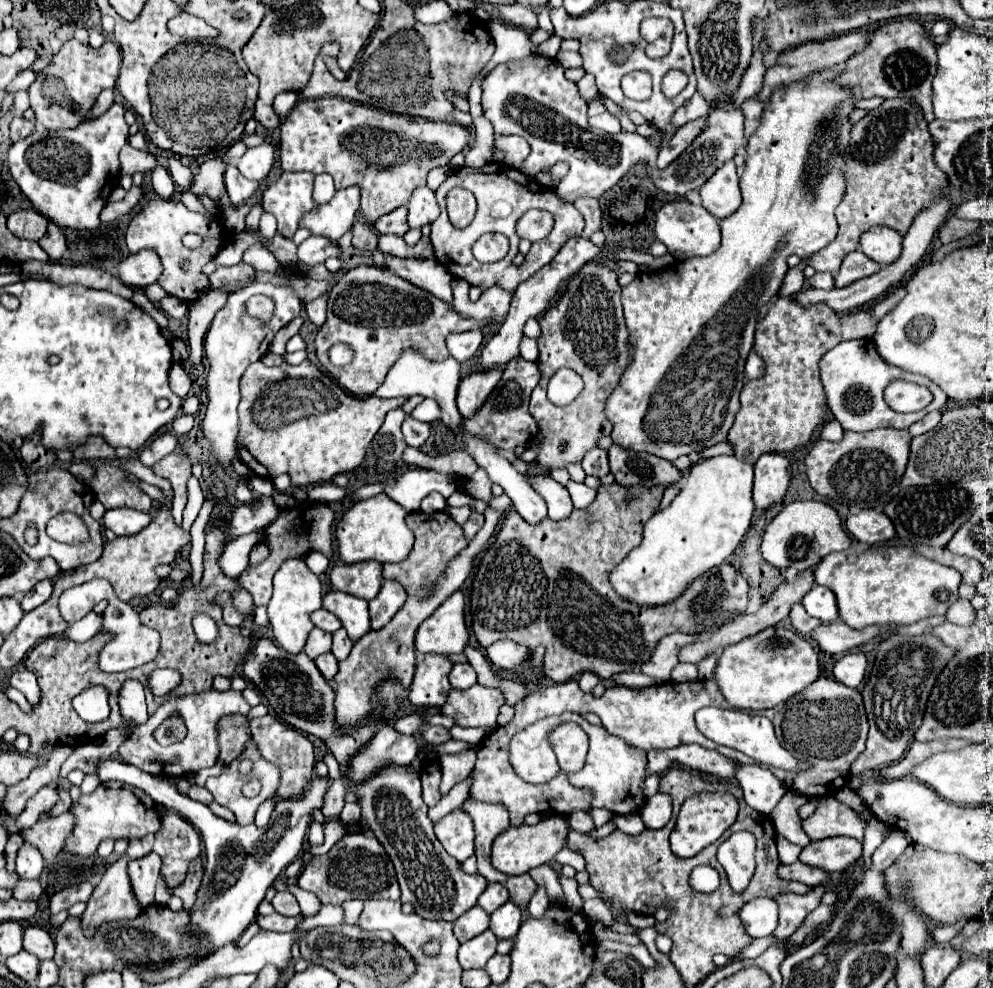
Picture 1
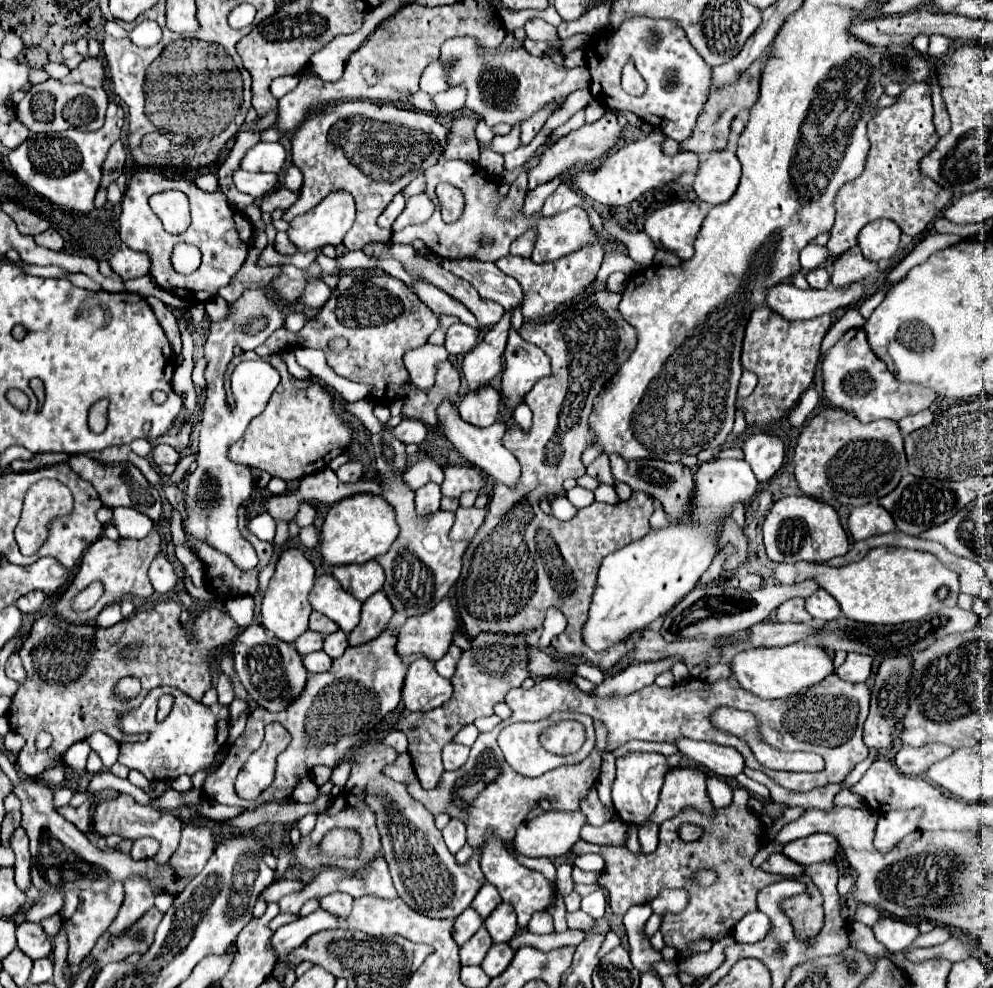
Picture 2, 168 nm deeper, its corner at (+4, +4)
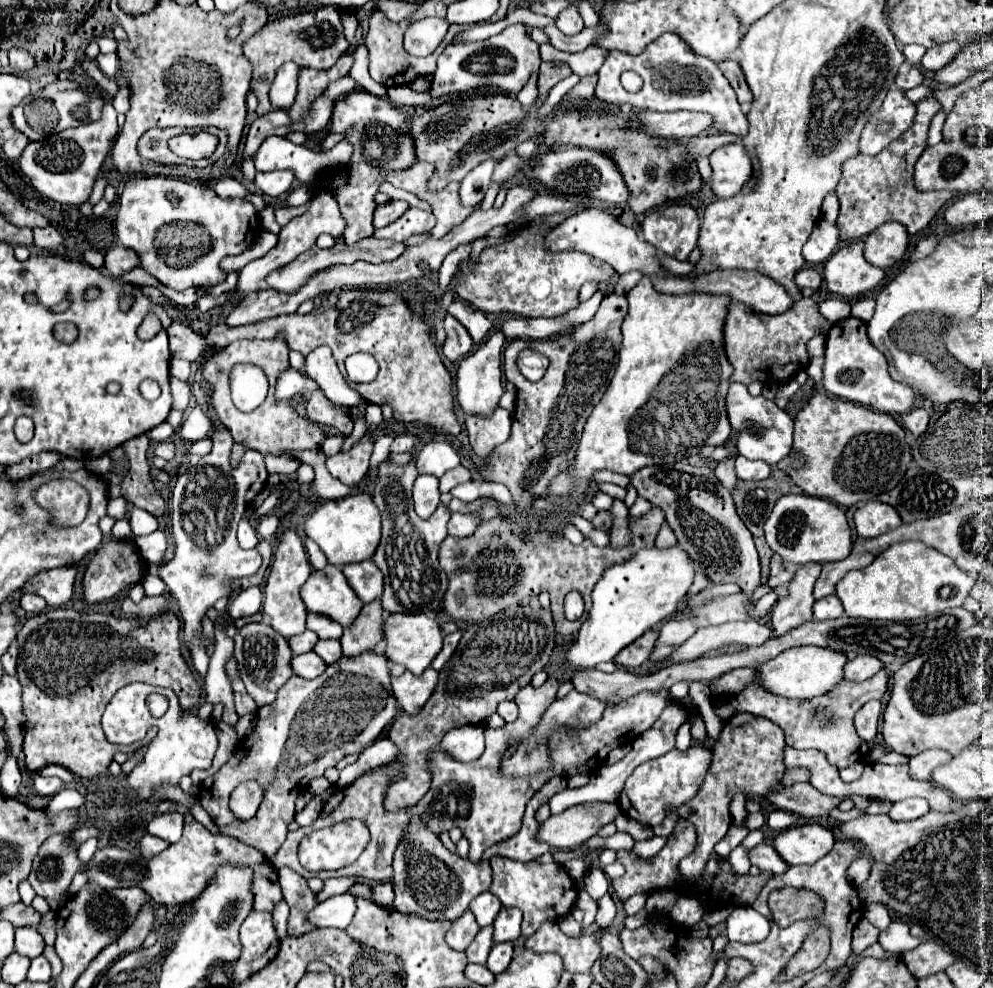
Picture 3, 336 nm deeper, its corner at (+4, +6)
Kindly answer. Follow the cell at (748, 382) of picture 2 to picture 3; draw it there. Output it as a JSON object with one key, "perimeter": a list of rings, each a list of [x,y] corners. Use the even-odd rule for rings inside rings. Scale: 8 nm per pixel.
{"perimeter":[[[730,384],[726,394],[726,412],[730,426],[738,432],[736,448],[738,454],[748,460],[764,460],[768,464],[776,464],[786,458],[792,450],[792,416],[786,410],[772,408],[772,402],[766,398],[752,398],[744,384]]]}

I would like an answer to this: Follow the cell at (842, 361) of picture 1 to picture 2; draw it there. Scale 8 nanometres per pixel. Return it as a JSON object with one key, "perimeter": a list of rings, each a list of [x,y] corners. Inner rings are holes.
{"perimeter":[[[862,328],[848,330],[824,356],[822,360],[822,378],[824,378],[824,394],[832,408],[840,408],[844,412],[852,412],[860,422],[874,422],[880,418],[902,420],[908,414],[918,414],[926,410],[936,400],[936,390],[900,382],[886,364],[870,350],[866,342],[866,332]]]}

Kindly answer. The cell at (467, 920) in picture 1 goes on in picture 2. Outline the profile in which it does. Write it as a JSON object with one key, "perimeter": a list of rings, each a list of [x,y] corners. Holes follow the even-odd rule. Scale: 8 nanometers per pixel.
{"perimeter":[[[468,908],[468,912],[462,912],[462,914],[456,918],[454,930],[452,930],[452,936],[454,936],[456,944],[462,946],[466,940],[470,940],[482,924],[484,924],[484,920],[476,914],[476,910]]]}

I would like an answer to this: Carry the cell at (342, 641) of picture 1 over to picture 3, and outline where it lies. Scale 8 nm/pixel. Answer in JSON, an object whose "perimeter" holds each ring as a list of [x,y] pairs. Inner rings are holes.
{"perimeter":[[[318,640],[314,652],[316,652],[328,666],[334,664],[334,662],[342,656],[342,648],[340,648],[340,642],[338,642],[338,640]]]}

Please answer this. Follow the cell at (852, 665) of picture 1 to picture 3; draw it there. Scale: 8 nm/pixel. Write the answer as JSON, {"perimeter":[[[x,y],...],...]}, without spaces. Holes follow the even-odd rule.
{"perimeter":[[[858,656],[854,660],[848,662],[848,666],[844,668],[844,678],[852,680],[852,682],[864,682],[868,678],[872,678],[876,672],[880,672],[882,662],[874,656]]]}

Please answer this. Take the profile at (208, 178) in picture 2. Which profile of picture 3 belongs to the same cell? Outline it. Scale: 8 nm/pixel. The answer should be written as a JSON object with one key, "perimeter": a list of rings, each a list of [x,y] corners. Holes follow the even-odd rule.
{"perimeter":[[[222,178],[220,182],[214,184],[214,190],[222,198],[242,198],[242,200],[248,200],[248,196],[252,194],[244,184],[240,184],[238,180],[232,180],[232,178]]]}

